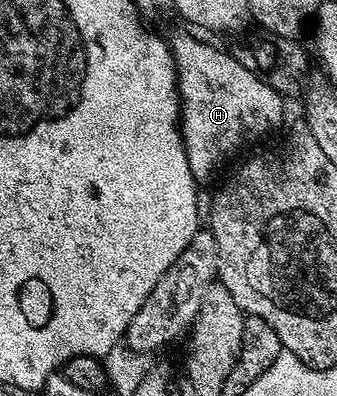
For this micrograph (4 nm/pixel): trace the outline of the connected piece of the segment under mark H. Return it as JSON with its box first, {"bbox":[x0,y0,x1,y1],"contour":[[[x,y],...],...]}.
{"bbox":[170,34,285,183],"contour":[[[192,34],[170,38],[172,64],[176,68],[176,91],[180,94],[180,135],[186,148],[186,160],[197,183],[204,181],[235,152],[239,146],[268,134],[284,118],[285,99],[254,72],[242,68],[227,49],[219,50]]]}

